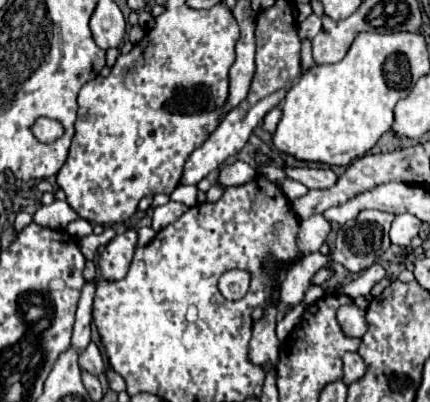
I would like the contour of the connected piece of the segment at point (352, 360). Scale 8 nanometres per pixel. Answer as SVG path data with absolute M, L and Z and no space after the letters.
M347 352L343 356L343 372L345 372L345 376L343 376L345 384L351 384L367 372L367 366L365 366L363 358L357 352Z

